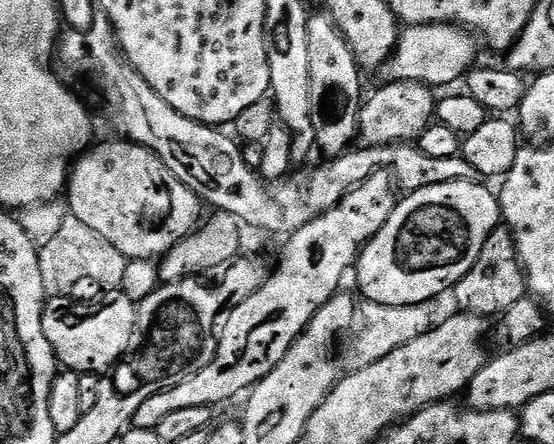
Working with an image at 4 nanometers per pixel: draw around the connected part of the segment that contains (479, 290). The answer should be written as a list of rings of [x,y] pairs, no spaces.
[[[504,224],[498,225],[497,229],[491,232],[491,236],[487,236],[487,244],[483,244],[479,260],[471,264],[471,272],[460,278],[451,291],[451,297],[457,301],[458,311],[477,314],[486,320],[493,320],[505,314],[511,304],[519,304],[519,300],[526,297],[526,294],[525,271],[521,269],[513,234]]]

